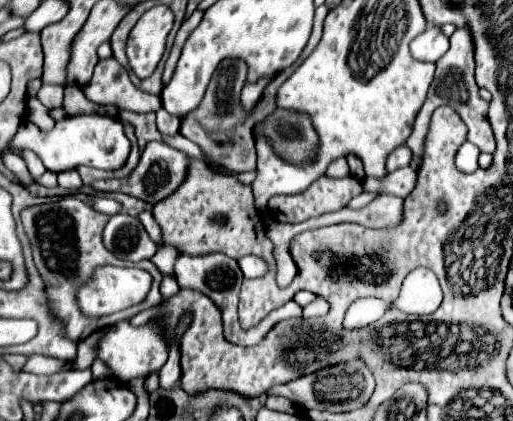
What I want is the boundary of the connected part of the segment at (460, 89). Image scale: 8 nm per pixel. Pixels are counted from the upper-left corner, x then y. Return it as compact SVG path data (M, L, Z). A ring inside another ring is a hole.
M466 26L456 28L454 34L450 36L450 48L436 62L436 76L434 76L434 82L428 90L426 100L432 100L434 104L452 106L468 126L468 140L474 142L476 146L480 146L482 152L494 152L496 142L494 142L492 126L490 126L488 116L486 116L488 114L488 102L484 102L478 96L478 86L474 82L474 42L472 42L472 34Z

